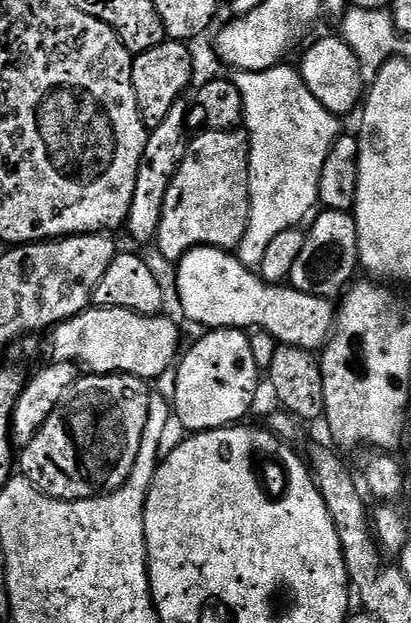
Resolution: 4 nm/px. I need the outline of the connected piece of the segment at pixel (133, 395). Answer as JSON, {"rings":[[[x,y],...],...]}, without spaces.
{"rings":[[[87,373],[84,376],[84,379],[83,376],[76,378],[75,384],[67,388],[65,397],[61,397],[61,401],[53,409],[53,413],[49,413],[49,417],[43,422],[38,433],[20,450],[23,452],[20,455],[18,452],[17,455],[18,470],[19,467],[23,470],[20,471],[22,478],[28,479],[38,491],[51,496],[52,499],[66,499],[68,501],[72,499],[96,499],[98,495],[110,495],[111,492],[116,491],[121,485],[125,485],[125,481],[137,461],[137,453],[141,449],[141,437],[145,433],[145,421],[149,421],[149,401],[153,391],[149,386],[148,380],[139,379],[136,375],[97,375]]]}

